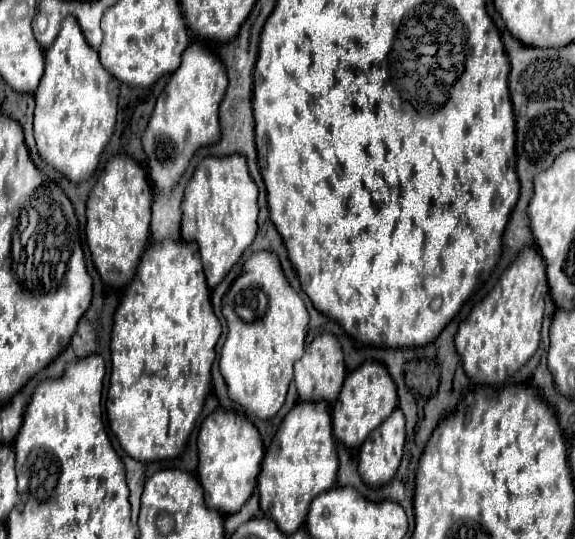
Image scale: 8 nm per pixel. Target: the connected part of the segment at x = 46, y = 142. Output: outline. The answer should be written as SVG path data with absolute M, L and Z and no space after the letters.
M65 18L59 36L55 38L53 46L45 52L45 74L35 92L35 140L39 156L71 182L87 180L95 172L99 156L113 134L117 120L117 98L119 82L101 66L97 52L85 42L83 34L79 32L77 20Z

